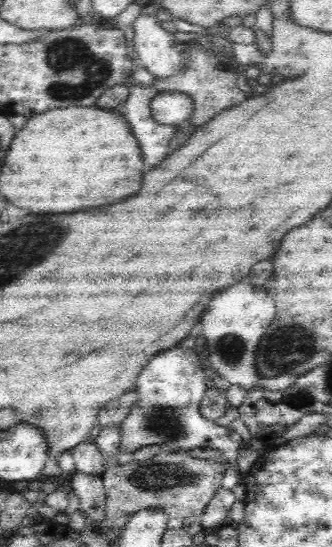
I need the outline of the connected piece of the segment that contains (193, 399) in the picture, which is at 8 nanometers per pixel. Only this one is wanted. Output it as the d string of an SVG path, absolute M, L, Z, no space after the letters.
M175 347L153 357L139 373L134 389L135 399L129 406L125 419L118 423L119 452L135 453L149 445L169 447L171 451L219 449L226 463L237 468L235 460L242 442L241 435L205 419L200 412L201 400L208 387L209 371L201 365L199 357L193 351Z

